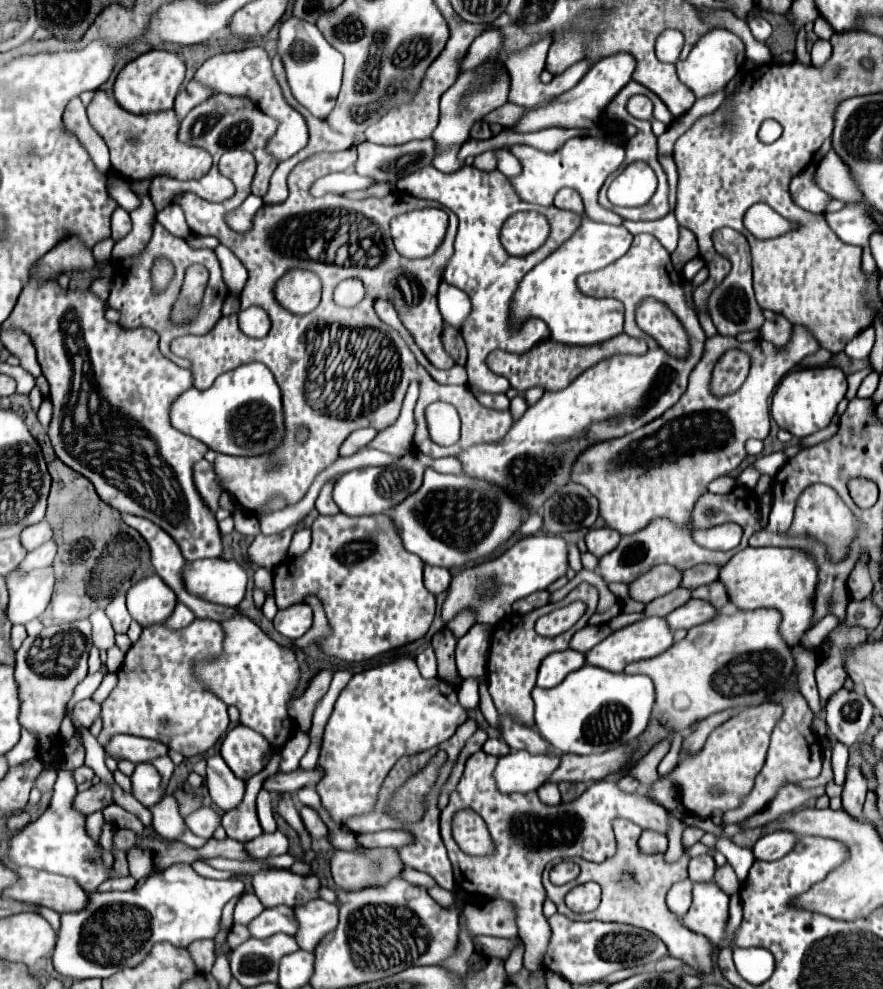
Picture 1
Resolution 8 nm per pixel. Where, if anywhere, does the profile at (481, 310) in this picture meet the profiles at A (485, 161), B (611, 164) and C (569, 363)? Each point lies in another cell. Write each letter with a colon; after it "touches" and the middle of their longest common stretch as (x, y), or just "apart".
A: touches (482, 169)
B: touches (526, 201)
C: touches (509, 352)

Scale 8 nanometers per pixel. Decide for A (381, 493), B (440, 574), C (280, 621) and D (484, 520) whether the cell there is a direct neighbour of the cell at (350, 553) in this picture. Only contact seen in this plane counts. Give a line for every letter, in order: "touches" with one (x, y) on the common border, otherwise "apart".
A: touches (361, 515)
B: touches (423, 582)
C: touches (291, 605)
D: touches (401, 540)

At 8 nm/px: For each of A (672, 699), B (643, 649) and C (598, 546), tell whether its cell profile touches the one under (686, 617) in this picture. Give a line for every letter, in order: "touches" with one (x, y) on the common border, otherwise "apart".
A: touches (705, 622)
B: touches (668, 625)
C: apart

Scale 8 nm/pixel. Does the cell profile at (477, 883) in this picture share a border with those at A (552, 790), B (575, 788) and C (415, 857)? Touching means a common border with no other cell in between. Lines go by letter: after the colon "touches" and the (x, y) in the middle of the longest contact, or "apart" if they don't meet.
A: touches (543, 801)
B: touches (576, 797)
C: touches (451, 863)

